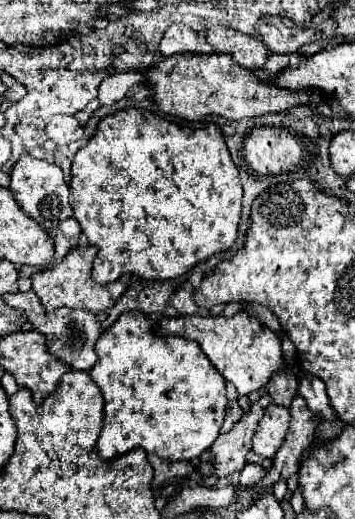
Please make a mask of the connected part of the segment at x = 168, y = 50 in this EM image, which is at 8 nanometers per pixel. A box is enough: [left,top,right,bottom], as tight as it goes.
[160,25,212,57]

